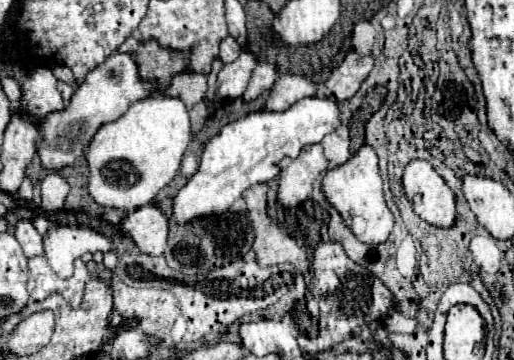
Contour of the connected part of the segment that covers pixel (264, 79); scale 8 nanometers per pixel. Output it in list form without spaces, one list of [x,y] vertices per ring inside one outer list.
[[[259,63],[251,75],[247,91],[243,93],[243,99],[251,101],[259,97],[263,91],[269,91],[275,85],[275,79],[277,79],[277,67],[271,63]]]

